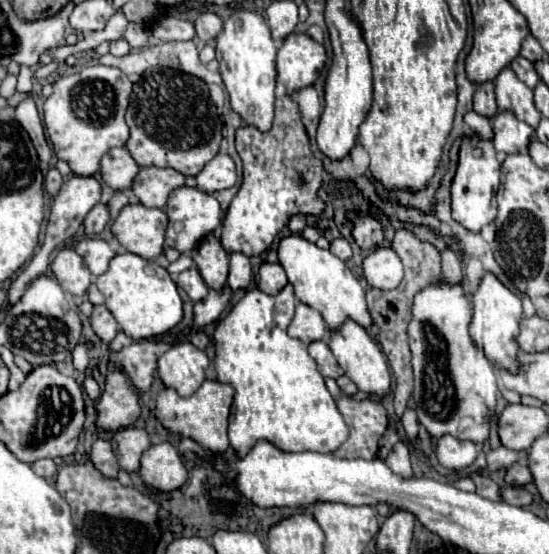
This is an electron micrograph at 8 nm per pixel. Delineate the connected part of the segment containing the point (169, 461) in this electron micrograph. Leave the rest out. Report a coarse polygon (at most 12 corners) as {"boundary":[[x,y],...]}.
{"boundary":[[170,442],[148,448],[142,480],[162,492],[180,488],[188,470]]}

